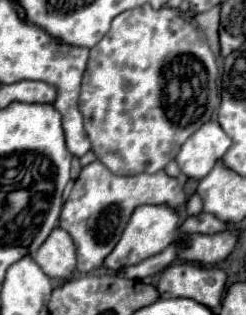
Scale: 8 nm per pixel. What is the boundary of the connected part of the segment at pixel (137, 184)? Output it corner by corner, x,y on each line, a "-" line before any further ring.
93,161
91,165
83,167
59,217
59,227
65,229
75,243
77,271
89,273
93,269
103,267
105,257
117,245
135,207
147,203
167,203
169,207
177,209
185,201
187,195
183,187
177,183
177,179
169,177
165,171
157,171
153,175
143,173
133,177
121,177
121,175
113,175
99,161

